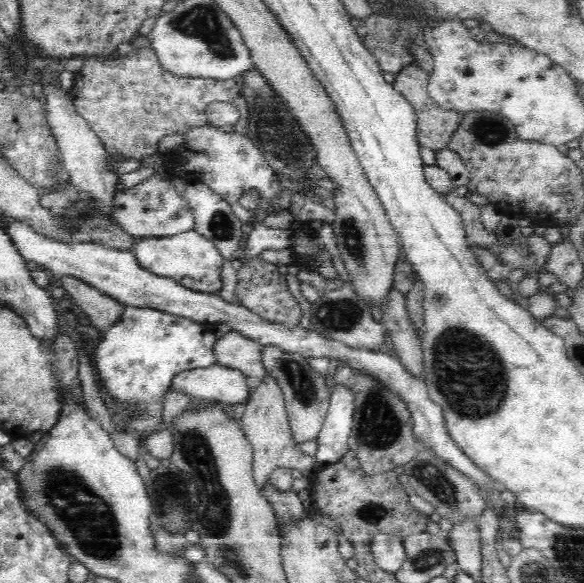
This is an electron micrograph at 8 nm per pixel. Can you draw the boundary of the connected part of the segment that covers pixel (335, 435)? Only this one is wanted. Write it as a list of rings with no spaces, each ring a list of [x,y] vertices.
[[[334,384],[329,409],[317,436],[315,459],[325,465],[338,462],[351,449],[349,438],[353,430],[354,399],[351,388]]]

